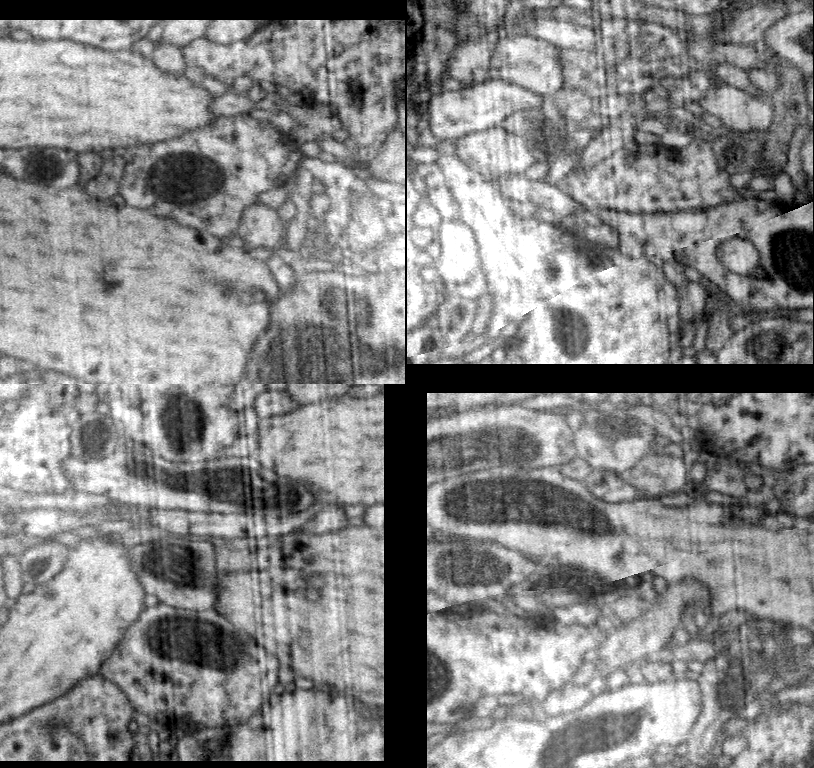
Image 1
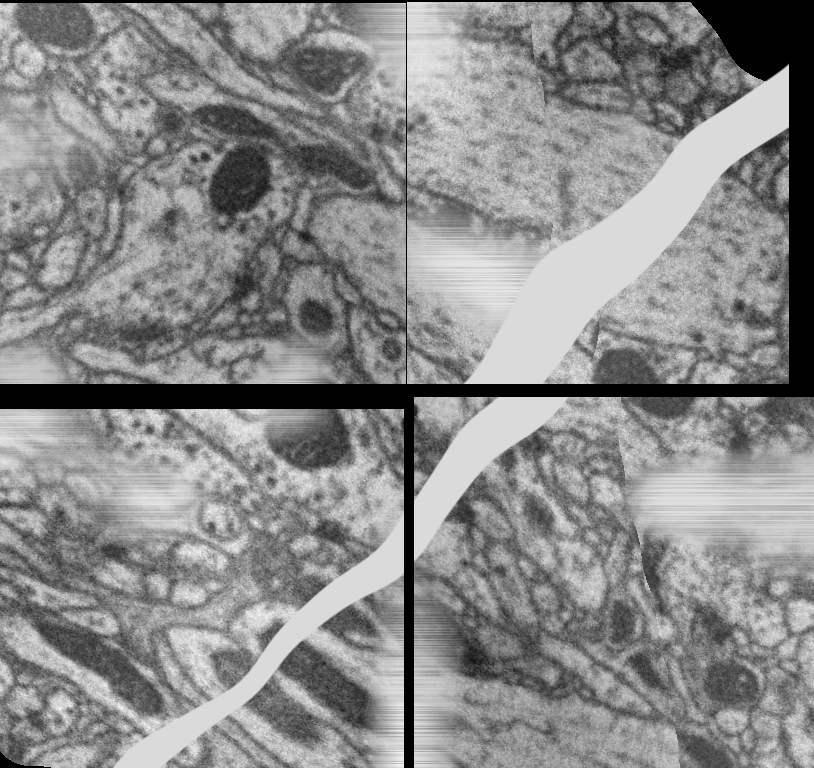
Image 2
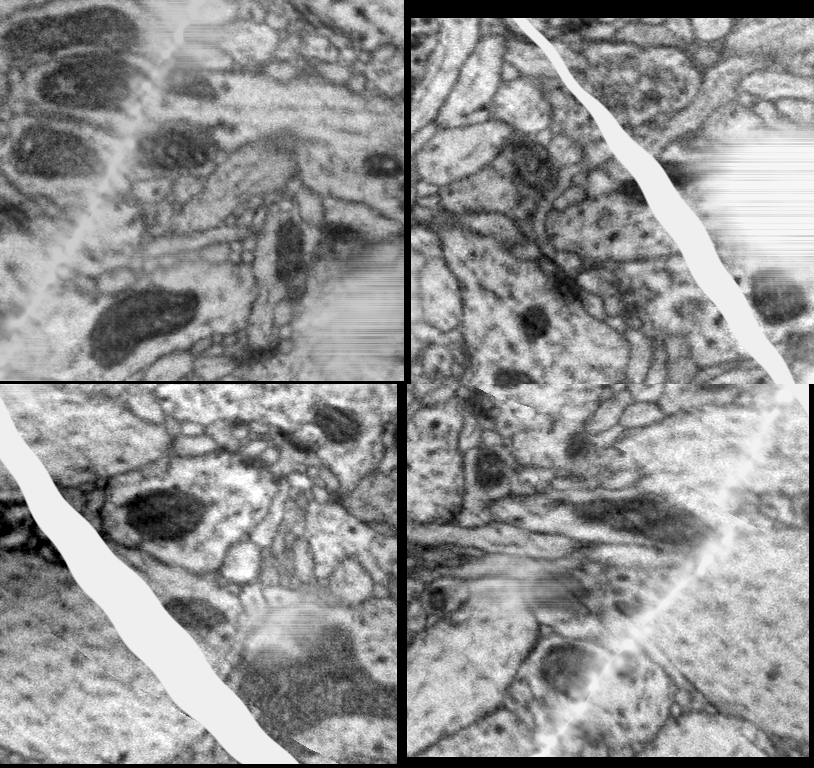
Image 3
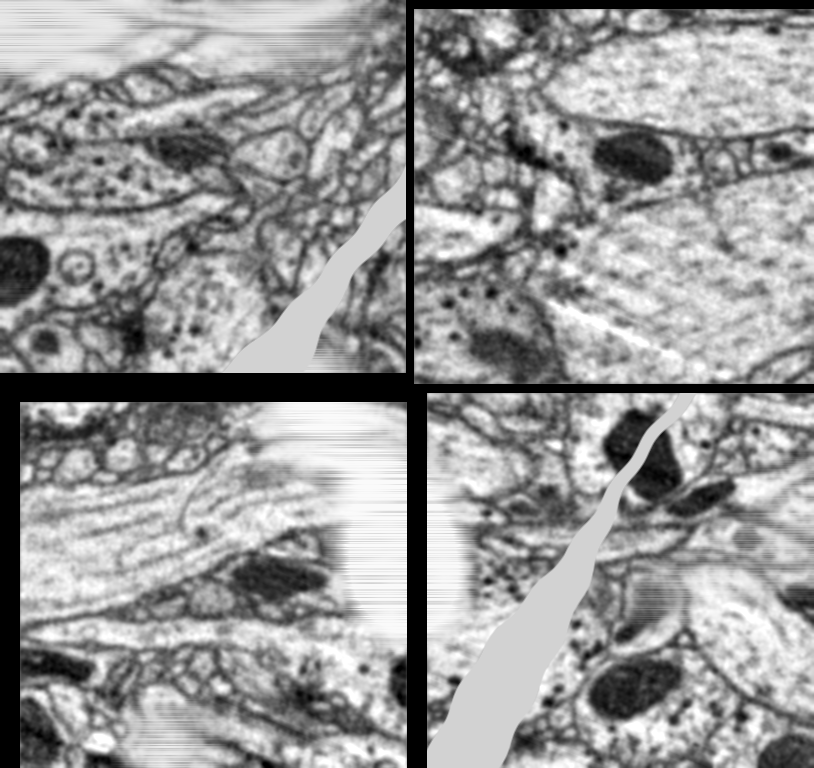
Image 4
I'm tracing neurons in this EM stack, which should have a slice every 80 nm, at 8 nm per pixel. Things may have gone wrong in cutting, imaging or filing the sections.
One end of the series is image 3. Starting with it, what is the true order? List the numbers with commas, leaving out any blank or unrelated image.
3, 1, 2, 4

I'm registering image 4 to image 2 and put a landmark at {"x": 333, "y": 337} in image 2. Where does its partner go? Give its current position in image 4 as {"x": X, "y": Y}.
{"x": 20, "y": 339}

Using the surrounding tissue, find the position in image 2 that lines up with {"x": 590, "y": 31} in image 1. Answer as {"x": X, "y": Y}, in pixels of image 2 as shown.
{"x": 21, "y": 530}

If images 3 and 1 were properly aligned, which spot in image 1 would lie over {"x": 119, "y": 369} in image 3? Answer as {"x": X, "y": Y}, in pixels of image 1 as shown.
{"x": 135, "y": 30}

